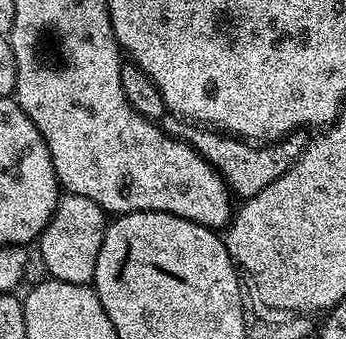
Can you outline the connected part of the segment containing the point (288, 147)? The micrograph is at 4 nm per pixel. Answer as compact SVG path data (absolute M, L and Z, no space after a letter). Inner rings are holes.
M169 113L161 119L160 126L167 135L188 144L192 149L196 149L196 153L200 153L200 157L207 159L231 192L237 198L239 195L239 200L242 201L260 193L260 189L268 189L268 185L272 185L276 177L284 177L284 173L292 169L292 165L298 160L300 153L304 153L311 140L311 136L305 130L301 130L284 135L273 143L255 145L253 142L227 135L217 129L191 125L187 120Z

